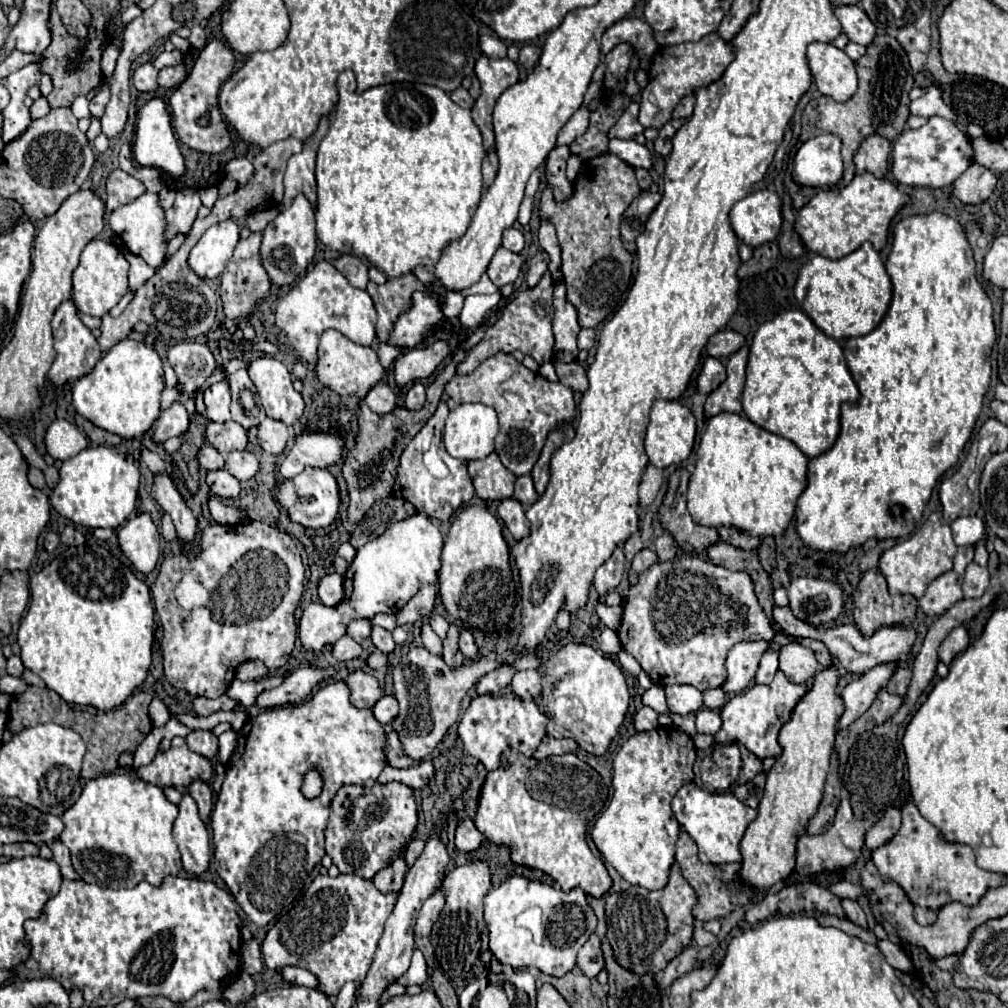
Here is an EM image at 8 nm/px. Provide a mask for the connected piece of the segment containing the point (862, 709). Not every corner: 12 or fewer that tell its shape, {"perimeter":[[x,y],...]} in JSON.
{"perimeter":[[897,664],[875,666],[839,690],[837,730],[869,710]]}

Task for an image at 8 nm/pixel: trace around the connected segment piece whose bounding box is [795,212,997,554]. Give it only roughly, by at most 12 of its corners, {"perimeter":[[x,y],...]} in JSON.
{"perimeter":[[901,220],[861,398],[809,460],[815,552],[907,538],[991,382],[961,226]]}

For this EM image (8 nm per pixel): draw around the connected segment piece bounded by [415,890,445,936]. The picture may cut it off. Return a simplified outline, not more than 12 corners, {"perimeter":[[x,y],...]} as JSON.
{"perimeter":[[437,890],[425,900],[415,936],[429,936],[445,904],[443,892]]}

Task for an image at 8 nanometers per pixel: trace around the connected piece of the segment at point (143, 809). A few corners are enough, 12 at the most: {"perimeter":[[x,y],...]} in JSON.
{"perimeter":[[131,772],[85,784],[59,840],[87,884],[181,872],[177,804]]}

